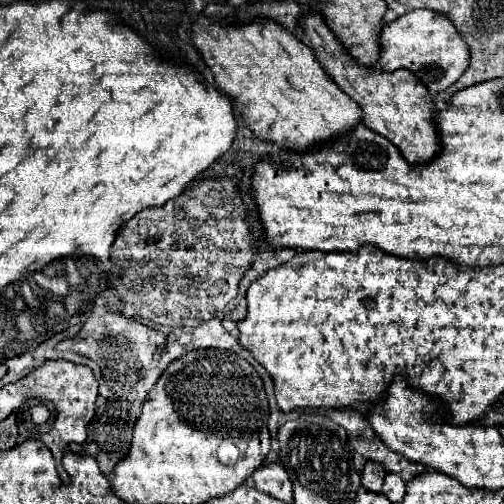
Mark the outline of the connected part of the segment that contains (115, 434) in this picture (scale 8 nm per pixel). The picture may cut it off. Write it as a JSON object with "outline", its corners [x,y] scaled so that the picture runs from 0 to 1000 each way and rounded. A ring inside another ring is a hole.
{"outline":[[[230,788],[214,792],[214,804],[210,812],[190,812],[190,823],[187,831],[179,835],[175,843],[175,871],[167,883],[135,883],[135,891],[143,899],[167,899],[167,903],[179,903],[194,915],[198,923],[198,935],[214,946],[226,931],[226,923],[246,911],[250,895],[258,895],[258,879],[262,879],[262,847],[266,847],[266,835],[270,835],[270,815],[262,815],[262,800],[254,796],[234,796]]]}

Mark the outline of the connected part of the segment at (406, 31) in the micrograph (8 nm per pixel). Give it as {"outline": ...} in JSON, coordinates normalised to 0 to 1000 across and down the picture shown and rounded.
{"outline":[[[821,18],[758,54],[754,113],[746,133],[762,141],[786,141],[798,133],[813,137],[857,185],[873,185],[889,177],[901,161],[909,161],[913,149],[925,141],[929,121],[929,89],[909,69],[901,50],[881,30],[865,30],[865,22]]]}

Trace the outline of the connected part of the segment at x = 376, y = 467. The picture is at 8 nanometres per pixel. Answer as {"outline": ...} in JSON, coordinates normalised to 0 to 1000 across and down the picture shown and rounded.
{"outline":[[[730,915],[722,923],[722,935],[718,935],[718,962],[738,974],[738,978],[758,978],[758,958],[762,958],[762,946],[766,946],[766,935],[754,919],[742,919],[742,915]]]}

